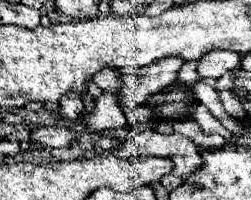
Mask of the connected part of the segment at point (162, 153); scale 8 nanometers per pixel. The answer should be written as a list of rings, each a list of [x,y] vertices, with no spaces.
[[[132,127],[128,133],[128,139],[112,151],[116,157],[136,157],[136,155],[158,155],[158,157],[168,157],[176,163],[174,175],[178,177],[190,177],[194,171],[202,167],[202,157],[200,149],[184,135],[172,133],[172,135],[162,135],[156,133],[154,129],[146,127]]]

